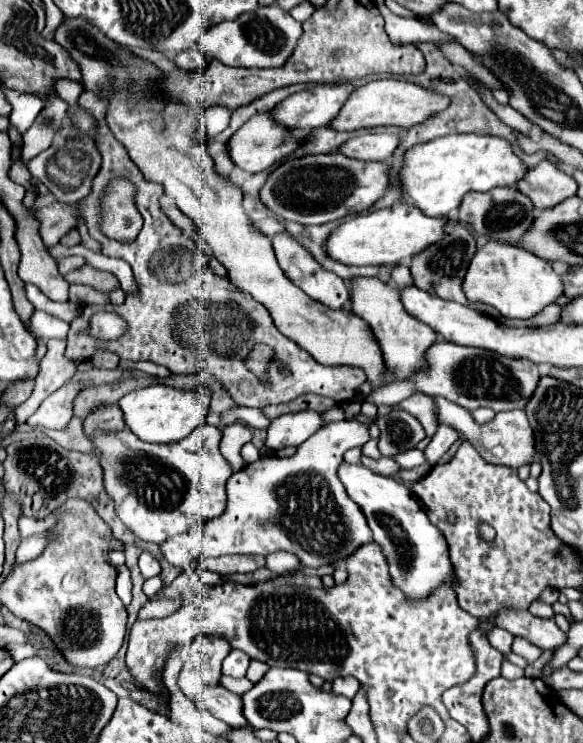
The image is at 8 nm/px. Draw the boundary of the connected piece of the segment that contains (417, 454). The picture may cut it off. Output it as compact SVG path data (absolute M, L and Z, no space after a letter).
M414 448L414 450L410 450L410 452L404 452L404 454L398 454L396 458L394 458L402 468L406 468L406 470L410 470L410 468L416 468L416 466L430 466L430 462L426 460L426 456L424 456L424 452L422 450L418 450L418 448Z

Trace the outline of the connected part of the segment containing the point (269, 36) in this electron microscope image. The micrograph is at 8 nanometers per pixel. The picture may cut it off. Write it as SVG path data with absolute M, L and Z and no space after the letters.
M272 4L272 6L260 6L252 14L240 14L240 18L236 20L220 22L208 28L200 38L200 50L206 54L204 58L208 62L216 58L228 66L280 68L294 54L300 36L302 36L302 24L296 22L280 6Z

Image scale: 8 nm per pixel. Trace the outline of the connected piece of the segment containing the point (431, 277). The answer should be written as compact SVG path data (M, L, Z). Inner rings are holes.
M446 218L444 238L412 256L410 272L412 272L414 286L435 296L440 296L444 300L468 304L468 300L462 292L462 278L466 274L466 268L468 268L474 252L476 252L476 240L474 240L472 232L466 228L466 224L460 222L458 218Z

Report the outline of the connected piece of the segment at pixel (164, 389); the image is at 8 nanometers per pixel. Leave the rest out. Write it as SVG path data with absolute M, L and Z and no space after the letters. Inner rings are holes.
M162 384L146 386L132 390L130 394L122 396L118 400L118 406L124 414L126 426L144 442L176 442L178 438L188 436L202 420L206 418L210 410L210 390L204 386L200 392L186 392Z

